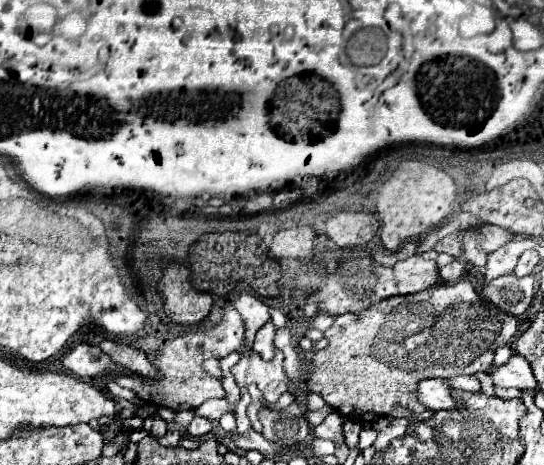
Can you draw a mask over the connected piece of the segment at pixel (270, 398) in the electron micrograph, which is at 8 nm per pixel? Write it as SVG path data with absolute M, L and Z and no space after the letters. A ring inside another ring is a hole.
M276 351L272 361L264 361L258 353L250 353L248 357L242 357L238 365L232 367L232 375L238 387L248 387L254 383L258 385L268 403L276 403L278 397L288 389L282 359L284 355L280 351Z

